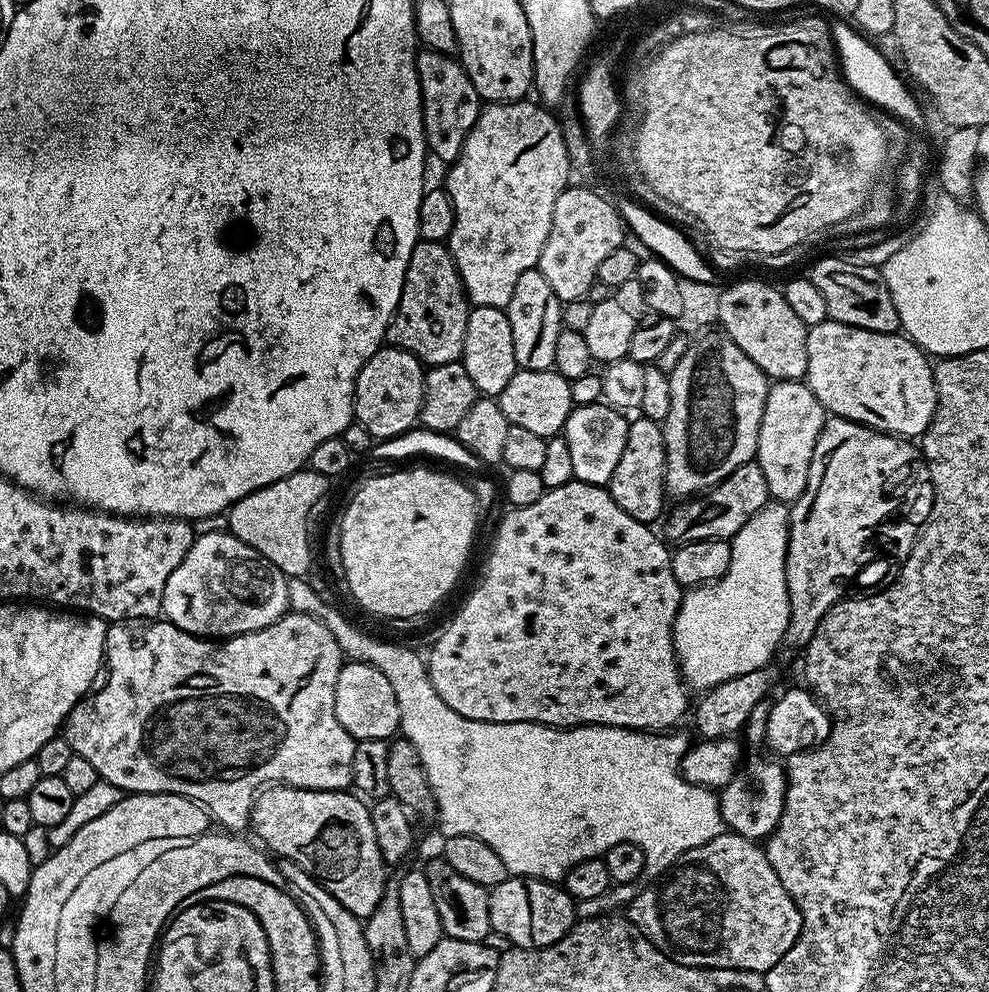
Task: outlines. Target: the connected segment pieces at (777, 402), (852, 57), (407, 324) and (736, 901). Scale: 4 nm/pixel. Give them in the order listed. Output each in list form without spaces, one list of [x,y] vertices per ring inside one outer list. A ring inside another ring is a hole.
[[[777,380],[768,388],[754,460],[760,465],[762,474],[766,474],[768,494],[773,501],[795,502],[802,490],[806,490],[806,478],[810,478],[814,446],[818,442],[825,419],[823,406],[808,389],[807,383]]]
[[[844,20],[835,21],[830,31],[837,50],[844,79],[861,99],[875,107],[882,106],[892,115],[912,124],[920,125],[924,120],[923,107],[920,108],[903,80],[896,74],[887,58],[872,44],[863,33],[860,33],[851,23]]]
[[[419,239],[406,266],[402,298],[388,325],[387,343],[413,352],[428,366],[460,360],[464,354],[469,311],[470,301],[447,243]]]
[[[725,830],[720,833],[718,838],[706,842],[706,846],[698,846],[694,850],[686,850],[686,854],[679,856],[676,863],[673,864],[663,876],[649,884],[652,884],[649,888],[641,887],[632,899],[631,904],[627,905],[627,919],[632,921],[634,927],[636,927],[655,948],[667,954],[669,960],[674,960],[683,967],[737,968],[738,970],[758,972],[761,974],[769,972],[769,970],[784,957],[786,950],[790,950],[790,946],[794,946],[794,942],[798,938],[800,927],[804,921],[802,914],[798,910],[798,906],[792,901],[790,894],[786,894],[786,886],[782,886],[778,874],[774,874],[774,870],[770,866],[767,855],[762,851],[761,845],[755,840],[742,838],[737,832]]]

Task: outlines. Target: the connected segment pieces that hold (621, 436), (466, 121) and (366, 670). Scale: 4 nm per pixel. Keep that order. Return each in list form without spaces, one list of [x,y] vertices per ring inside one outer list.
[[[607,402],[599,404],[577,404],[573,407],[564,423],[562,433],[566,445],[570,448],[571,465],[575,479],[587,484],[607,485],[609,478],[614,474],[614,466],[618,466],[618,458],[622,458],[622,446],[626,446],[626,434],[630,420],[619,408],[612,407]]]
[[[429,50],[417,51],[416,69],[420,79],[420,93],[424,99],[424,143],[427,151],[431,155],[433,152],[445,162],[454,161],[480,116],[482,98],[455,55]]]
[[[348,660],[341,663],[338,682],[334,686],[334,714],[353,740],[387,740],[400,732],[400,711],[394,686],[386,674],[366,662]]]

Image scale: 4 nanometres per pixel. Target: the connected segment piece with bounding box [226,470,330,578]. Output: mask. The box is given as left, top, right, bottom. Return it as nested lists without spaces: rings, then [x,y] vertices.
[[[301,470],[278,482],[270,482],[270,486],[262,486],[250,494],[246,494],[246,498],[234,502],[231,508],[227,509],[227,531],[242,542],[246,542],[246,546],[258,550],[258,554],[262,554],[262,558],[269,560],[285,576],[304,578],[314,564],[312,562],[312,544],[308,541],[308,519],[312,516],[312,507],[327,494],[328,484],[330,484],[329,477],[311,470]]]

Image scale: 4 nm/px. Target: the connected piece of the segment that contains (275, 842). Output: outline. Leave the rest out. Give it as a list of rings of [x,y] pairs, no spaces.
[[[274,784],[256,797],[250,828],[256,831],[255,839],[269,853],[302,866],[302,870],[320,881],[350,914],[366,918],[374,914],[374,906],[382,902],[384,885],[390,880],[384,873],[386,865],[382,854],[378,854],[368,809],[369,805],[359,795],[348,790],[331,792]]]

